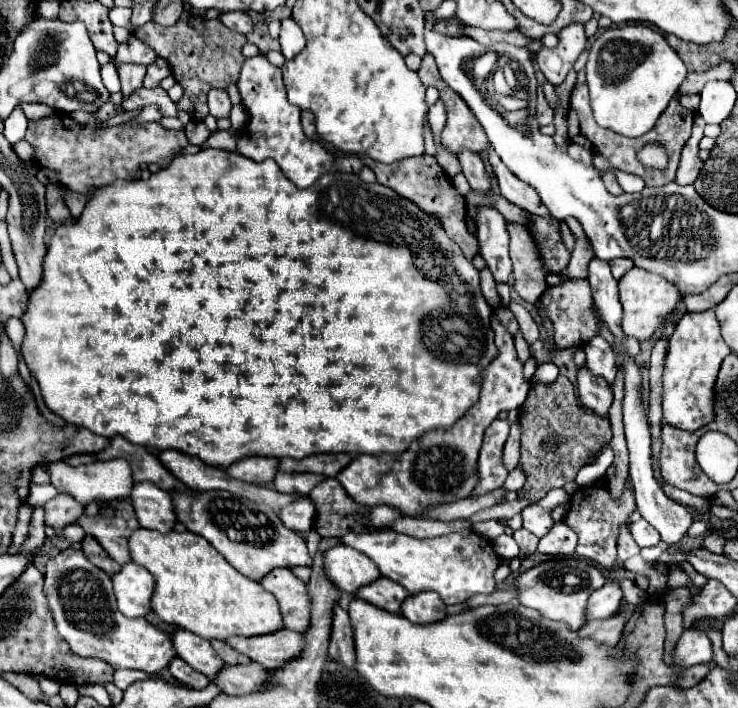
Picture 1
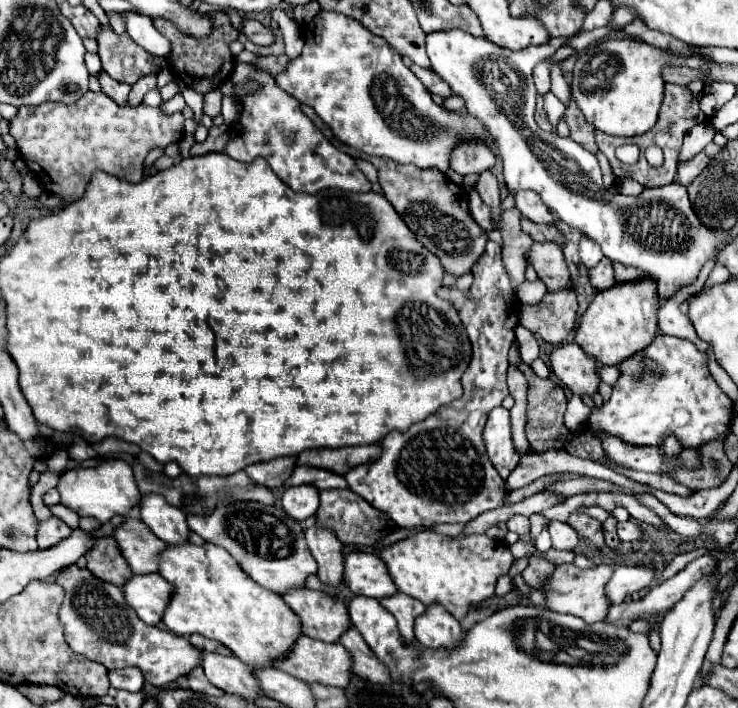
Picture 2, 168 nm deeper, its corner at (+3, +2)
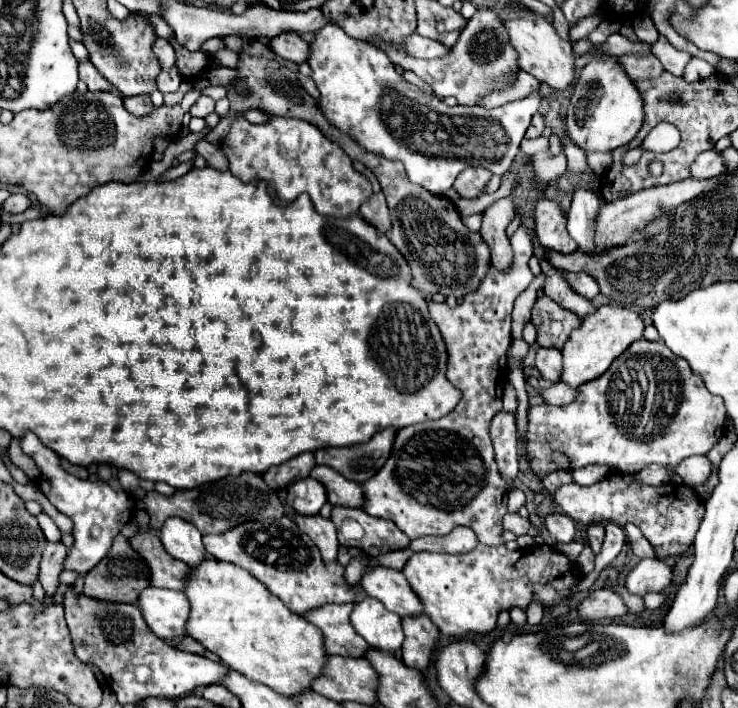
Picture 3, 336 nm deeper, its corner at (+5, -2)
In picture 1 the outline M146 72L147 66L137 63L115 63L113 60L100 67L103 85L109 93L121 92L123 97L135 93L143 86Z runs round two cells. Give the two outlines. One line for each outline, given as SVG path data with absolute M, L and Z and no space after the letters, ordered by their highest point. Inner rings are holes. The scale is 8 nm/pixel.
M113 60L110 63L101 65L100 75L102 76L103 85L106 86L109 93L118 93L121 92L121 84L117 69L115 67L115 62Z
M115 63L115 67L119 75L123 97L135 93L137 89L143 86L147 66L137 63Z

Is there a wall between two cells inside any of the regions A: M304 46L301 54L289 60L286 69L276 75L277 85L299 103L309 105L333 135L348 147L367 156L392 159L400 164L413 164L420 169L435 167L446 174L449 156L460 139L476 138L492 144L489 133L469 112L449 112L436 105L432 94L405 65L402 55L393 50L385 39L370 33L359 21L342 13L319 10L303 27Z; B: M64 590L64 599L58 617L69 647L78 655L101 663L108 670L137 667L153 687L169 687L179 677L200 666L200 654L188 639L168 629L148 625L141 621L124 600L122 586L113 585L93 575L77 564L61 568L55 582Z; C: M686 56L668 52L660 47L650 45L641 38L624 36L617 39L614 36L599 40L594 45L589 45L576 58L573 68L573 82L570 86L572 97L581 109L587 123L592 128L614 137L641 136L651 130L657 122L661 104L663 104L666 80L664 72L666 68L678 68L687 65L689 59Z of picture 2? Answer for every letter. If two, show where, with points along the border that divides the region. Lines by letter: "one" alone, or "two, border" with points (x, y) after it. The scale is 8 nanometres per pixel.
A: one
B: one
C: one

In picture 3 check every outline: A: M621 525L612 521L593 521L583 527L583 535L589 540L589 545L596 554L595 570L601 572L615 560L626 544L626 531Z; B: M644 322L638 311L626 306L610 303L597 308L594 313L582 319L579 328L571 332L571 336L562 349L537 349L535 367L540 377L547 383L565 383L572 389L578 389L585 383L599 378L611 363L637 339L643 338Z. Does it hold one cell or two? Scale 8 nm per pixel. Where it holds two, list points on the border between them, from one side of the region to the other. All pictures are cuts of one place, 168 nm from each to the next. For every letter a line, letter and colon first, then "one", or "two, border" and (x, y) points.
A: two, border (603, 522), (603, 537), (597, 554)
B: two, border (560, 349), (562, 355), (561, 369), (559, 371), (560, 381)

